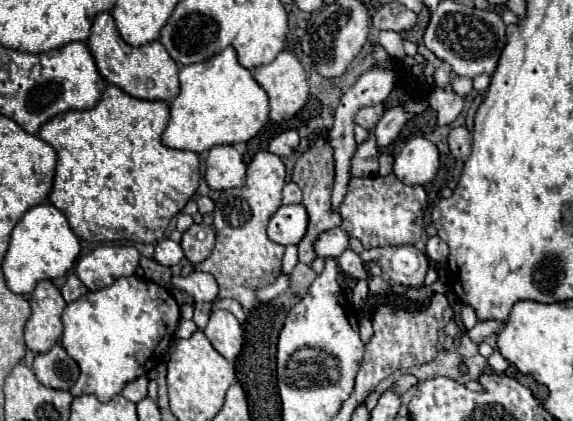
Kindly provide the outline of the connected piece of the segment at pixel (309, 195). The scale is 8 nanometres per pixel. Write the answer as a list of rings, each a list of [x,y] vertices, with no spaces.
[[[319,137],[313,147],[309,147],[295,163],[295,169],[291,173],[291,181],[297,183],[303,191],[303,205],[309,213],[309,227],[307,227],[307,233],[305,237],[301,239],[301,243],[297,245],[299,247],[299,261],[301,263],[311,263],[317,255],[313,251],[313,241],[317,239],[319,233],[323,231],[329,231],[329,229],[335,229],[341,225],[341,217],[337,213],[331,213],[331,187],[333,187],[333,175],[335,175],[335,167],[333,167],[333,149],[329,145],[327,139]]]

